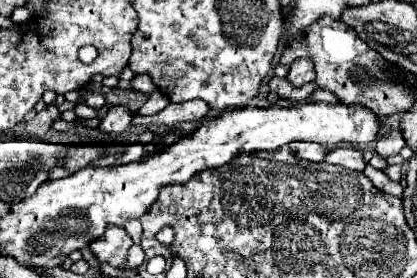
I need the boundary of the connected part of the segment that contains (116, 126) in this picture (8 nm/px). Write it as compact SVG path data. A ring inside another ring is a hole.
M117 104L117 106L111 106L107 110L99 128L103 132L109 132L109 134L121 134L129 128L131 118L133 118L133 112L129 110L129 106L127 104Z

